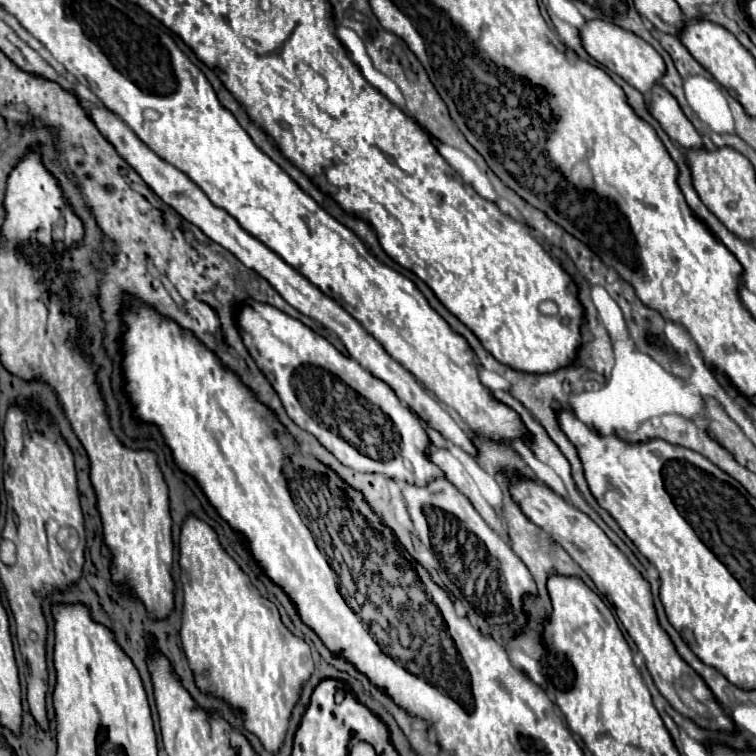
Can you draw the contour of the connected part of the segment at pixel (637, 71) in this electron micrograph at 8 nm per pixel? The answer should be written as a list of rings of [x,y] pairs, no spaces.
[[[601,19],[587,21],[585,27],[581,29],[581,39],[583,39],[585,51],[595,61],[605,65],[609,71],[617,73],[621,79],[625,79],[629,85],[633,85],[641,93],[647,93],[655,83],[659,83],[659,77],[663,77],[665,73],[665,63],[661,55],[647,41],[643,41],[635,33],[625,31],[613,23],[607,23]]]

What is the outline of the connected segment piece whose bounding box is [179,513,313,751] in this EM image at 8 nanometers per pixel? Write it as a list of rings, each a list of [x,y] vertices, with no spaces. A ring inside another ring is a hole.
[[[191,513],[181,525],[179,567],[183,585],[179,633],[197,685],[243,709],[245,727],[261,739],[267,751],[277,751],[301,685],[313,673],[307,641],[295,637],[283,625],[277,605],[261,597],[221,547],[217,533]]]

